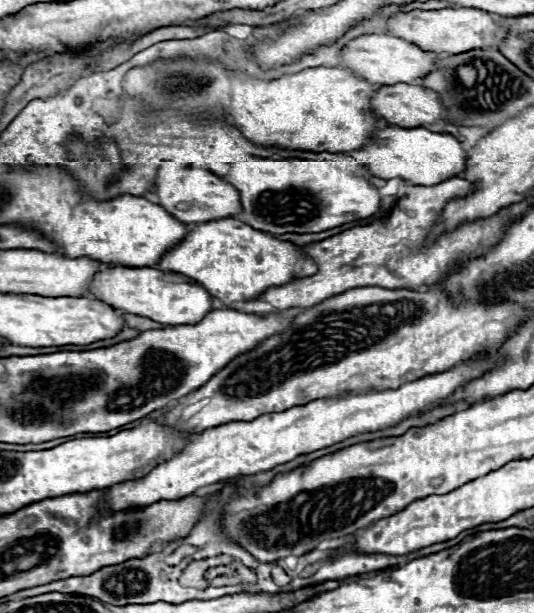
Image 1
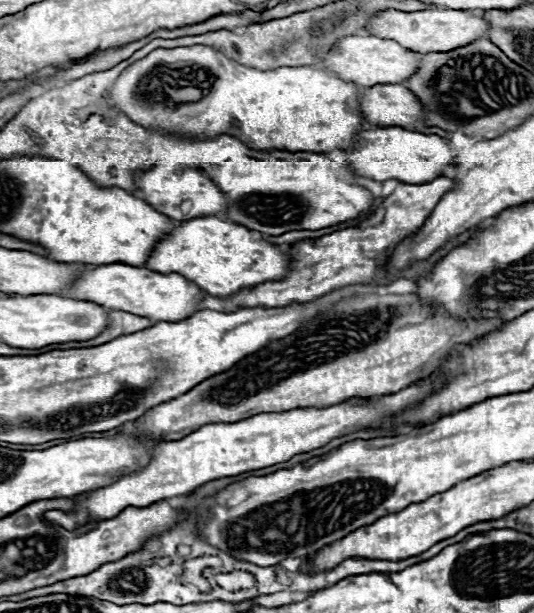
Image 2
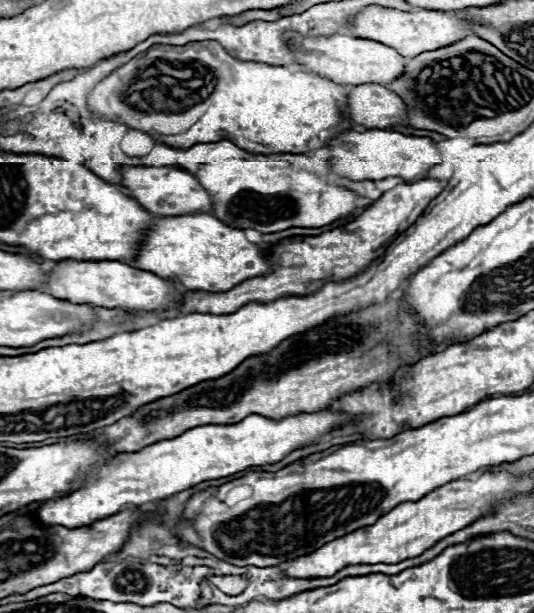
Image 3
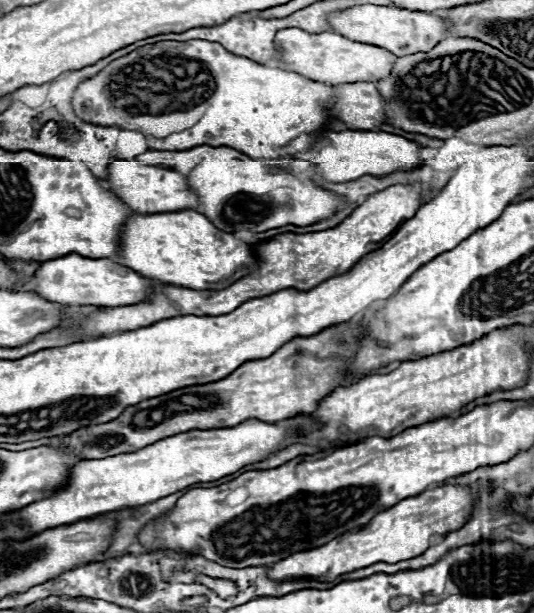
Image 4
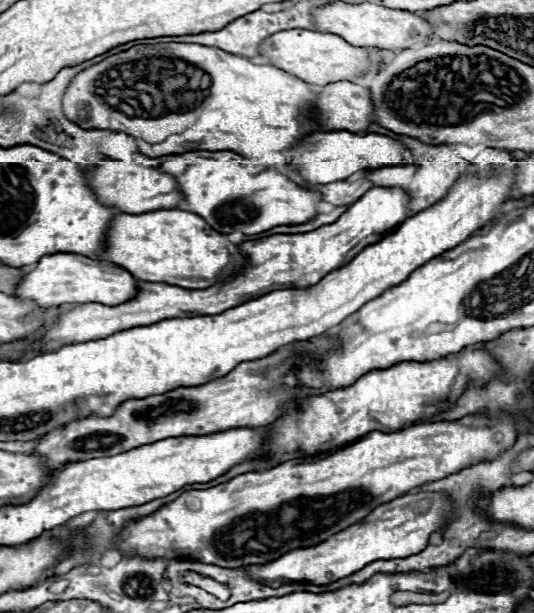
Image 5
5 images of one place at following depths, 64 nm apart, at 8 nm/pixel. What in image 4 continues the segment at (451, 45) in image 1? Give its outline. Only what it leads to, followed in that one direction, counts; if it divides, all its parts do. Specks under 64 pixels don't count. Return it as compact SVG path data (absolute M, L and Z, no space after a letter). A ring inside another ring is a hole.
M362 4L340 12L330 12L326 20L330 22L332 30L340 32L352 42L370 42L372 46L382 46L384 50L394 52L396 56L414 54L418 50L430 50L446 36L446 24L440 16L432 16L428 12L412 12L396 6Z

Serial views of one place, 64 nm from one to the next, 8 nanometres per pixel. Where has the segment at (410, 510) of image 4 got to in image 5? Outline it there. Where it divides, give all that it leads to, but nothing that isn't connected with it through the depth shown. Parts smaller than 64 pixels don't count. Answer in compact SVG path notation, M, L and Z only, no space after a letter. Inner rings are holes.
M418 492L418 494L404 494L392 502L384 502L376 506L362 522L340 530L320 542L318 546L290 550L276 558L274 562L266 562L262 566L244 566L242 570L254 580L262 582L264 586L286 586L294 582L308 582L314 586L332 584L344 576L358 572L362 566L374 560L392 560L392 558L408 558L410 554L418 554L426 548L428 536L442 528L442 524L452 514L452 500L444 494L432 492Z

